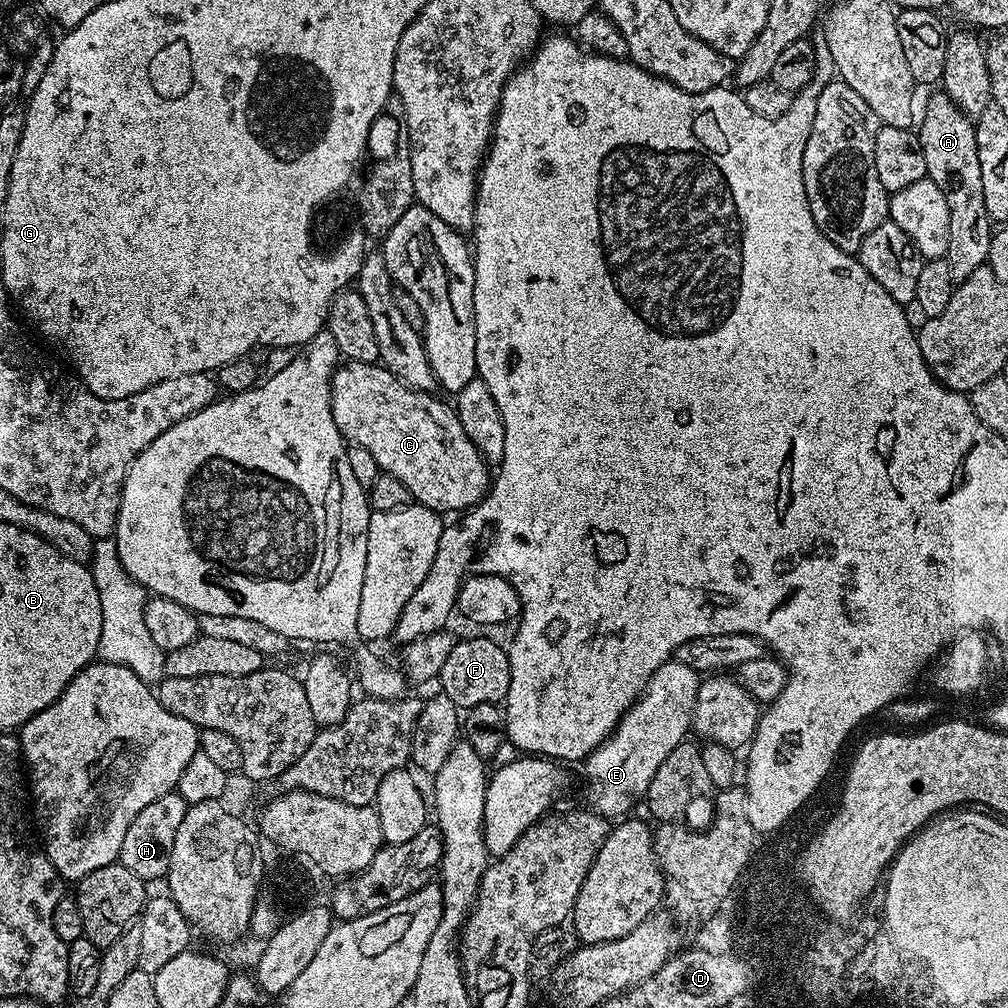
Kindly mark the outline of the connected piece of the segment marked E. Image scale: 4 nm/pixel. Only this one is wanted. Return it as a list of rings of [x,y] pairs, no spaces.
[[[669,658],[665,664],[658,666],[646,682],[643,692],[637,696],[628,713],[616,723],[616,729],[608,739],[602,741],[583,761],[584,776],[588,779],[588,800],[593,809],[605,818],[624,818],[636,803],[643,801],[648,795],[650,778],[654,778],[654,770],[666,762],[666,754],[678,745],[685,743],[692,726],[694,702],[698,694],[698,686],[702,679],[701,673],[690,670],[690,666],[682,666],[675,658]]]

